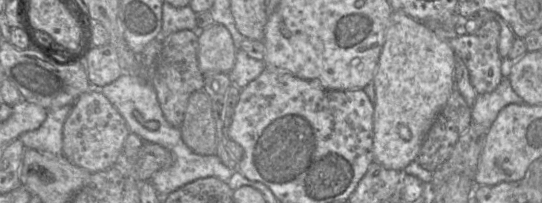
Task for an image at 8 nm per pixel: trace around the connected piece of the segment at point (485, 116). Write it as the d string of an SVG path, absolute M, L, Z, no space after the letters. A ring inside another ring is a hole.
M503 76L492 92L476 95L471 108L472 123L480 125L487 133L500 110L509 104L525 102L513 91L508 76Z

